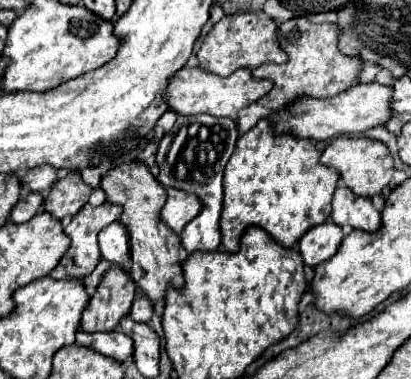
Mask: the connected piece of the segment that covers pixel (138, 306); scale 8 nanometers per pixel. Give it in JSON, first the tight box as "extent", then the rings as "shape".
{"extent":[130,298,154,322],"shape":[[[136,298],[136,302],[132,304],[132,310],[130,310],[130,318],[136,322],[150,322],[152,306],[154,304],[148,298]]]}

